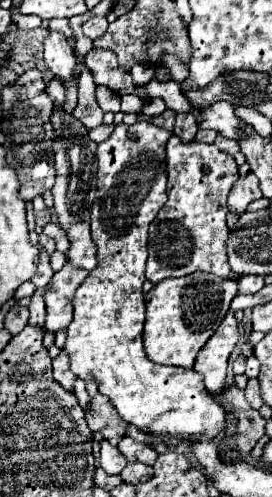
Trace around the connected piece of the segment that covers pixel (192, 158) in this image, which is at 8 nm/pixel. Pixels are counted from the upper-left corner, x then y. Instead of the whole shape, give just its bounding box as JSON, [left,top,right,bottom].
[147,135,239,285]

